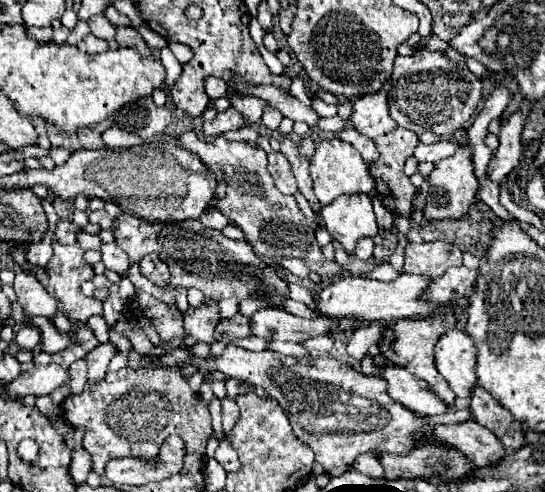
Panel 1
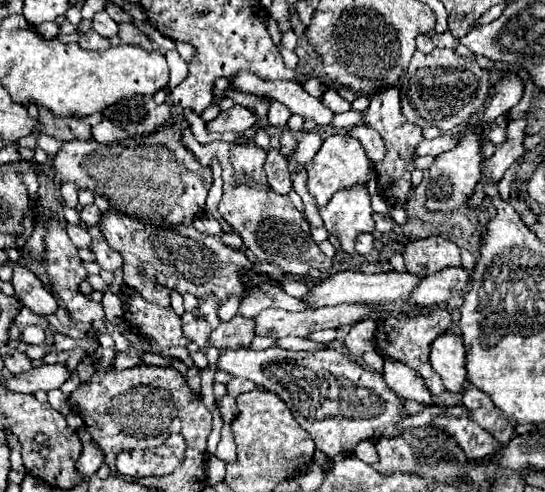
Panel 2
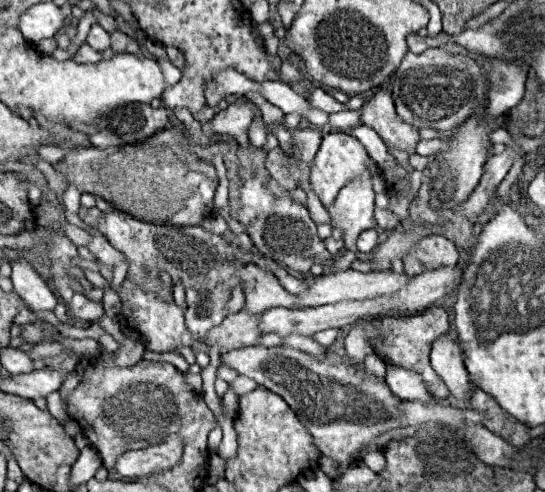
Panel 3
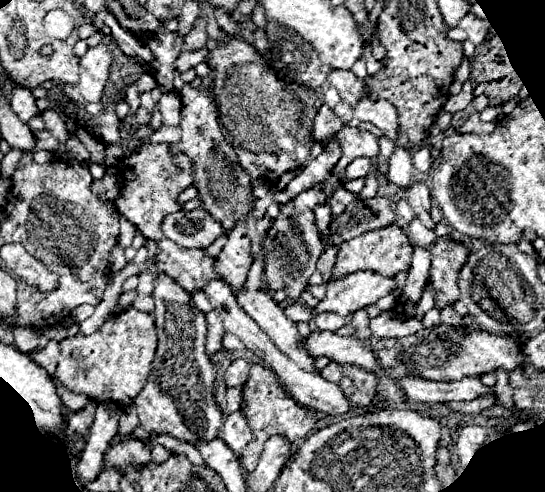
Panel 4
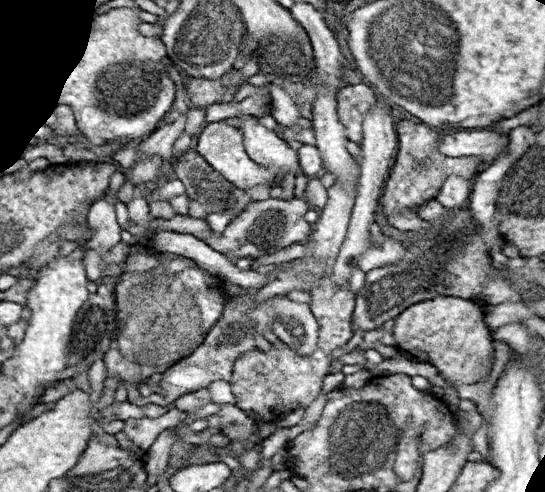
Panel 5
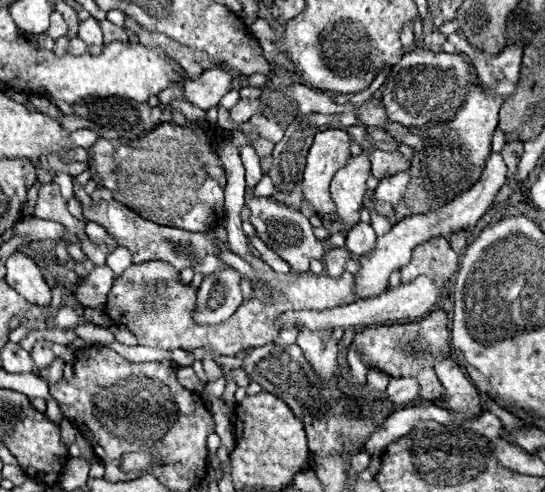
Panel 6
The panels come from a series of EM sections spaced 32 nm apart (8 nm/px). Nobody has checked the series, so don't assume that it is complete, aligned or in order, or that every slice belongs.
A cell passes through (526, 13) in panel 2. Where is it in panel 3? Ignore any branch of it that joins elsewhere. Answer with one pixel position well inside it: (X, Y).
(533, 30)

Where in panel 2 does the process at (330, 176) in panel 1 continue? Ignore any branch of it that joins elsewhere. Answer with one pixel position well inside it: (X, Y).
(340, 165)

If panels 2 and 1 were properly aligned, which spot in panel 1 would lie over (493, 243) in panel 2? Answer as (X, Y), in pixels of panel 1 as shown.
(495, 246)

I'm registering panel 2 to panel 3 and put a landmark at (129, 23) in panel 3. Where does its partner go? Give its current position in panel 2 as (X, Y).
(136, 13)

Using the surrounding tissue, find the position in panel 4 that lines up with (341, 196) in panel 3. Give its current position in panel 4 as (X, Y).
(352, 275)

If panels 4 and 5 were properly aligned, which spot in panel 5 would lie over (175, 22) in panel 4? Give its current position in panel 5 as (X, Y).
(116, 435)

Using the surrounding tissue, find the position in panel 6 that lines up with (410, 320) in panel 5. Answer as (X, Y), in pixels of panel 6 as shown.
(267, 405)

